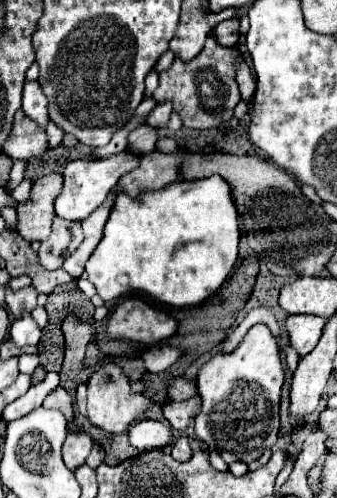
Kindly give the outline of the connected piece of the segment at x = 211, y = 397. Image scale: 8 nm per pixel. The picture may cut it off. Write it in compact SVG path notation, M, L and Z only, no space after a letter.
M254 325L232 353L218 353L202 365L198 377L202 409L196 415L196 435L210 449L220 451L226 463L252 463L278 439L280 391L284 365L268 325Z

